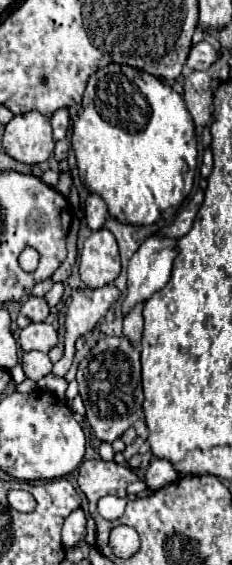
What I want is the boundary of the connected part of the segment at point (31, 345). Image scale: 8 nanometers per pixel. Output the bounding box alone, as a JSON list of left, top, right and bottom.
[20,323,58,353]

